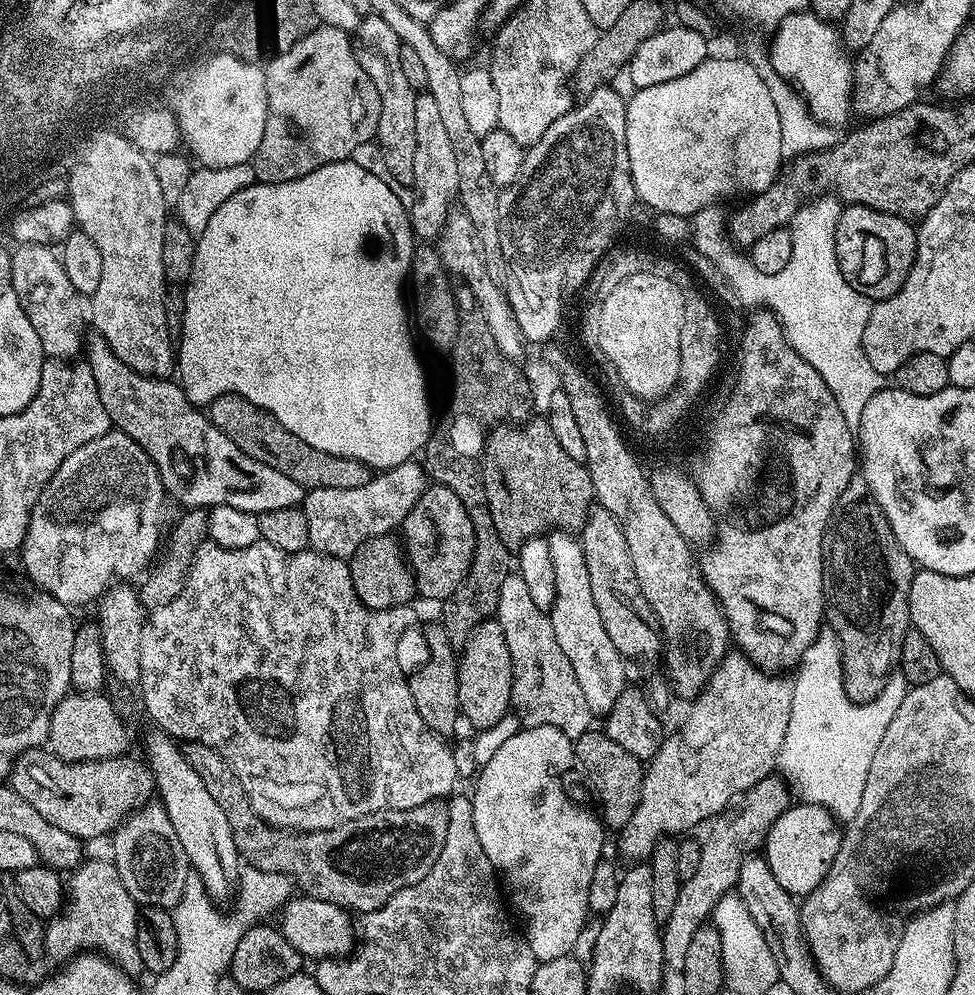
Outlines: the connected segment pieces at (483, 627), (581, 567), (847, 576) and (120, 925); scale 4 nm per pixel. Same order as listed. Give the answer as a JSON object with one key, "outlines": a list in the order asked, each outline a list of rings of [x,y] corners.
{"outlines":[[[[495,618],[483,620],[463,641],[464,649],[458,652],[458,702],[465,721],[473,724],[473,729],[494,726],[506,715],[512,706],[512,663],[510,662],[510,646],[506,646],[506,634],[502,634],[502,626]]],[[[559,530],[547,533],[546,539],[550,546],[550,559],[554,561],[554,602],[550,613],[554,638],[558,638],[562,654],[566,654],[570,661],[574,678],[578,678],[578,687],[586,697],[586,706],[590,706],[593,717],[604,718],[614,702],[618,702],[618,694],[622,694],[629,683],[628,672],[624,669],[626,660],[614,648],[605,627],[602,626],[601,615],[594,604],[593,591],[590,590],[586,554],[579,539],[571,533]]],[[[854,475],[846,482],[846,490],[838,494],[838,502],[828,519],[824,535],[824,610],[827,627],[834,630],[844,655],[844,689],[857,704],[873,700],[886,686],[889,676],[897,667],[902,642],[910,627],[910,582],[914,565],[906,550],[894,538],[894,530],[866,478]]],[[[85,859],[67,877],[66,907],[59,916],[47,921],[44,929],[47,959],[67,962],[77,954],[99,954],[124,972],[139,973],[142,968],[136,949],[139,917],[138,906],[126,886],[122,886],[122,878],[118,878],[118,870],[111,859]]]]}

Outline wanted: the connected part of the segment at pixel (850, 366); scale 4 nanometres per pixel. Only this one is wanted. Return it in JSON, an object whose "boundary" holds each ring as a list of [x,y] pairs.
{"boundary":[[[820,194],[809,200],[812,201],[801,203],[792,215],[790,262],[786,262],[776,276],[757,278],[745,284],[742,294],[770,310],[779,320],[788,345],[822,374],[822,382],[830,386],[830,394],[834,394],[842,418],[856,430],[860,427],[866,402],[882,387],[881,374],[870,366],[862,346],[862,334],[872,313],[872,304],[846,282],[838,266],[836,219],[842,211],[841,203],[832,194]]]}

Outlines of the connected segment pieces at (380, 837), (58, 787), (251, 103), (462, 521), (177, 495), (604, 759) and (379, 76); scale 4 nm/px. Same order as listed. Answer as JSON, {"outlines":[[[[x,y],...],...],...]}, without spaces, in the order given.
{"outlines":[[[[191,742],[185,743],[183,749],[186,762],[194,766],[198,778],[202,778],[202,783],[206,786],[206,790],[210,790],[214,802],[218,802],[218,807],[226,813],[230,830],[234,834],[234,846],[240,851],[241,857],[253,868],[263,872],[277,872],[293,885],[296,883],[304,891],[301,893],[305,897],[334,904],[338,908],[351,910],[356,914],[373,912],[381,908],[394,894],[398,894],[398,890],[406,890],[406,886],[414,886],[414,882],[422,882],[422,878],[430,874],[434,862],[438,862],[438,854],[442,854],[442,842],[446,842],[448,825],[447,803],[431,800],[410,810],[376,812],[372,816],[348,820],[344,824],[337,824],[335,828],[317,832],[273,828],[252,809],[231,764],[226,758],[222,758],[222,754],[218,754],[218,750],[205,744]]],[[[31,748],[29,752],[22,752],[12,765],[10,786],[22,794],[22,798],[26,798],[26,802],[30,802],[30,806],[34,806],[34,810],[38,810],[38,814],[50,822],[50,826],[58,826],[58,830],[66,830],[66,834],[74,834],[82,842],[89,842],[115,832],[124,823],[124,817],[132,815],[137,808],[143,808],[153,799],[156,781],[152,778],[152,769],[143,759],[131,760],[130,757],[125,754],[109,760],[66,762],[51,750]]],[[[227,54],[209,55],[203,62],[205,64],[189,78],[188,84],[181,86],[180,93],[176,96],[174,113],[183,147],[188,147],[205,168],[229,168],[247,164],[262,143],[262,130],[266,130],[268,103],[263,67],[259,63],[240,60],[237,56]]],[[[433,483],[414,502],[410,514],[406,514],[403,532],[402,547],[416,579],[417,593],[428,600],[447,600],[466,578],[476,545],[474,524],[470,522],[470,514],[466,514],[466,506],[462,506],[462,498],[444,484]]],[[[92,334],[86,340],[86,359],[94,374],[94,382],[98,386],[98,394],[102,398],[102,406],[106,406],[106,414],[110,414],[113,425],[125,432],[144,450],[160,471],[160,481],[165,493],[172,496],[181,505],[181,509],[203,508],[211,510],[218,506],[235,506],[238,510],[255,512],[266,510],[286,510],[303,505],[306,489],[294,478],[282,474],[282,470],[274,470],[266,462],[258,462],[258,458],[250,458],[250,454],[242,454],[218,426],[214,426],[207,415],[197,405],[186,398],[183,388],[172,378],[143,376],[138,374],[122,358],[110,350],[110,346],[99,336]]],[[[589,730],[574,740],[574,760],[584,771],[596,800],[600,803],[599,819],[605,829],[619,830],[630,822],[634,810],[638,810],[638,798],[642,794],[645,765],[630,750],[618,746],[603,730]]],[[[368,14],[361,19],[360,27],[354,33],[354,43],[362,70],[370,74],[382,98],[382,114],[378,118],[375,143],[379,144],[388,169],[398,177],[398,182],[411,186],[414,182],[414,102],[418,92],[406,82],[402,74],[400,39],[394,30],[390,30],[390,26],[386,26],[386,22],[382,22],[380,16]]]]}

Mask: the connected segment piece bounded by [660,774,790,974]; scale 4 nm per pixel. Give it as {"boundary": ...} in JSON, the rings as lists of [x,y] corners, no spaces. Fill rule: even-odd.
{"boundary":[[[779,775],[767,776],[743,793],[744,805],[737,810],[736,816],[729,820],[721,819],[721,824],[709,834],[708,841],[705,839],[701,843],[698,870],[694,870],[694,878],[686,878],[681,883],[678,898],[674,901],[674,910],[670,910],[670,918],[662,924],[660,942],[667,971],[683,973],[686,949],[690,947],[694,934],[713,915],[716,903],[735,889],[740,863],[767,840],[772,823],[790,807],[788,796],[790,797],[790,789]]]}

